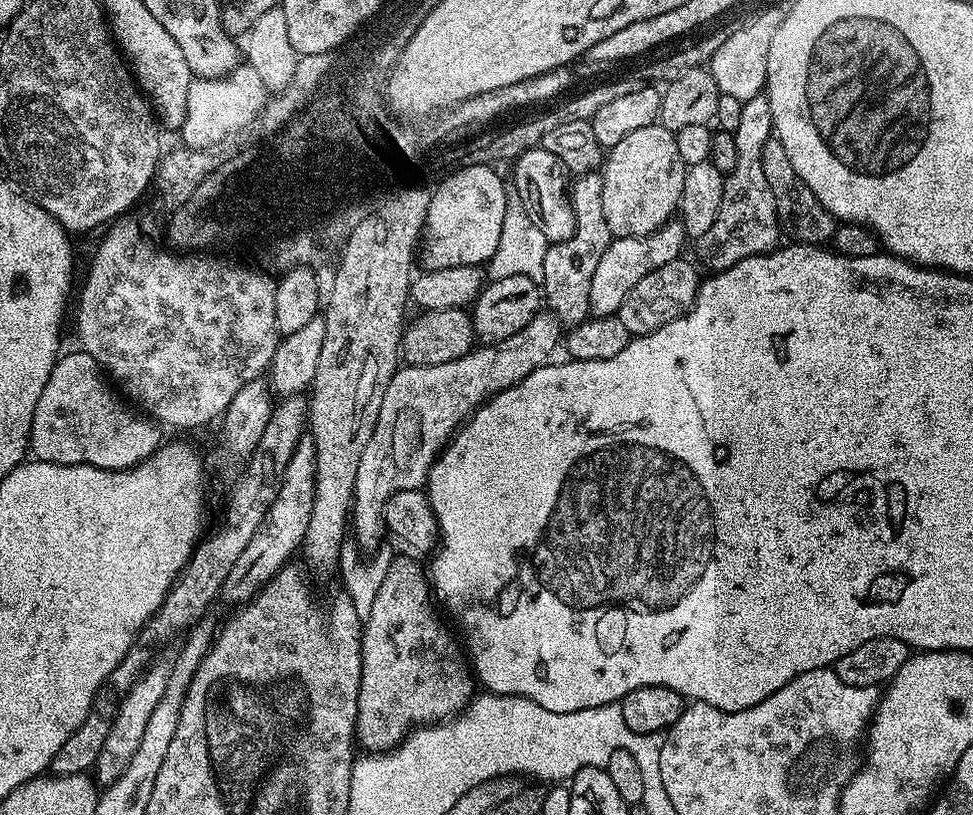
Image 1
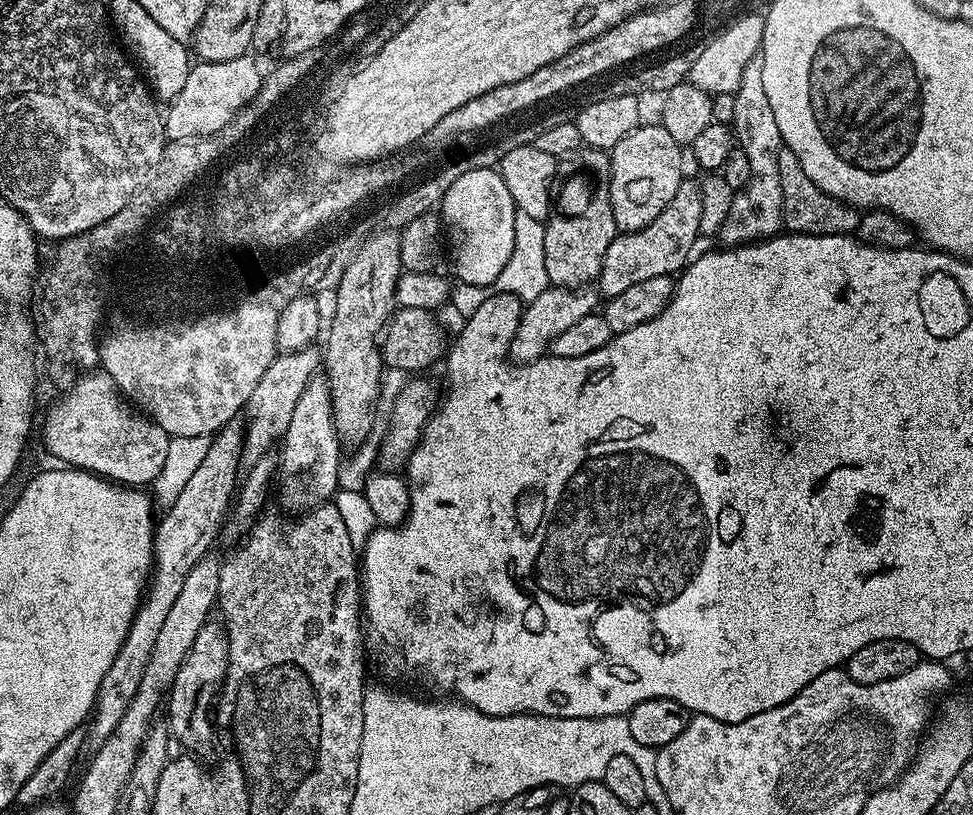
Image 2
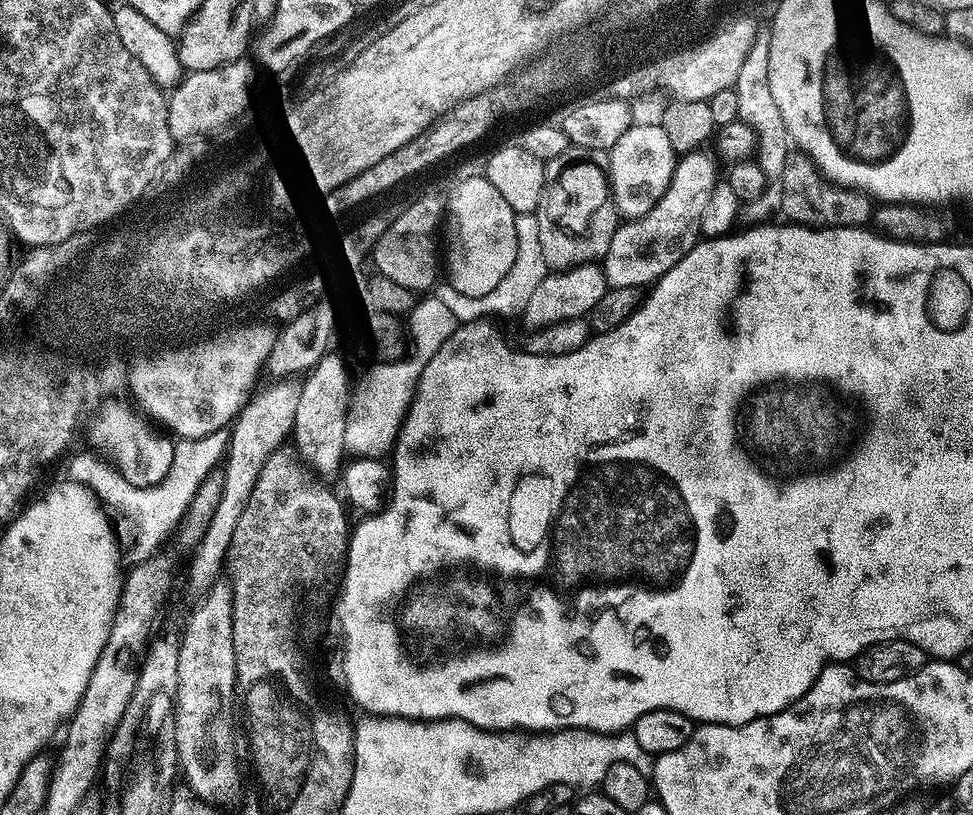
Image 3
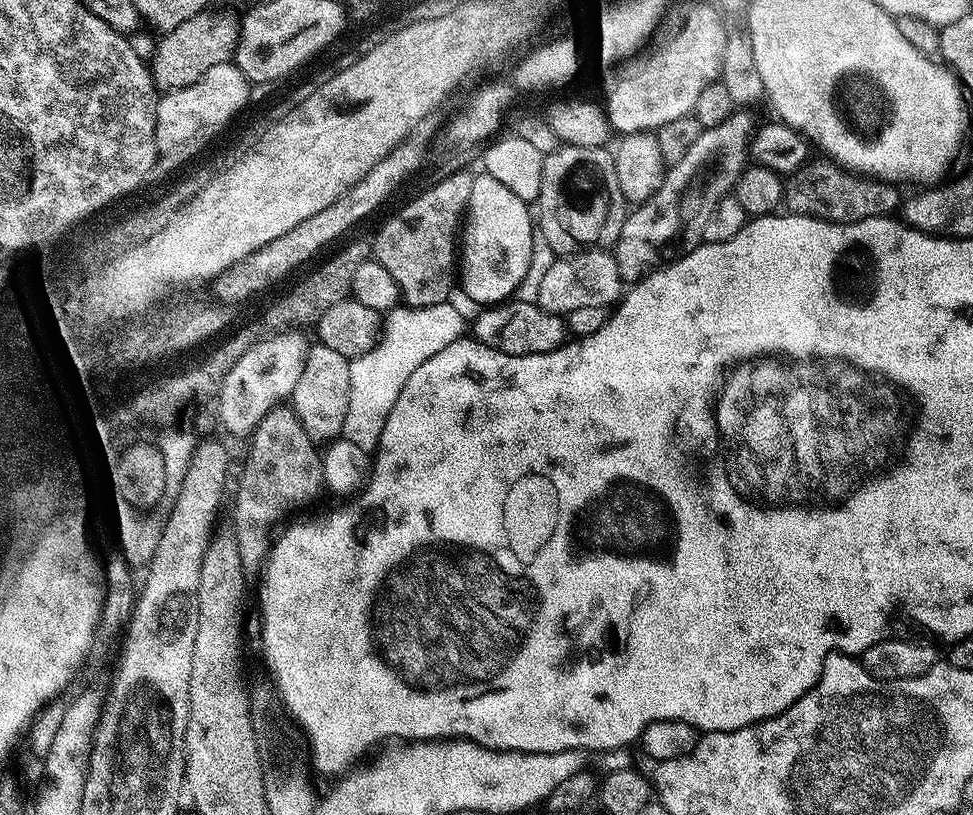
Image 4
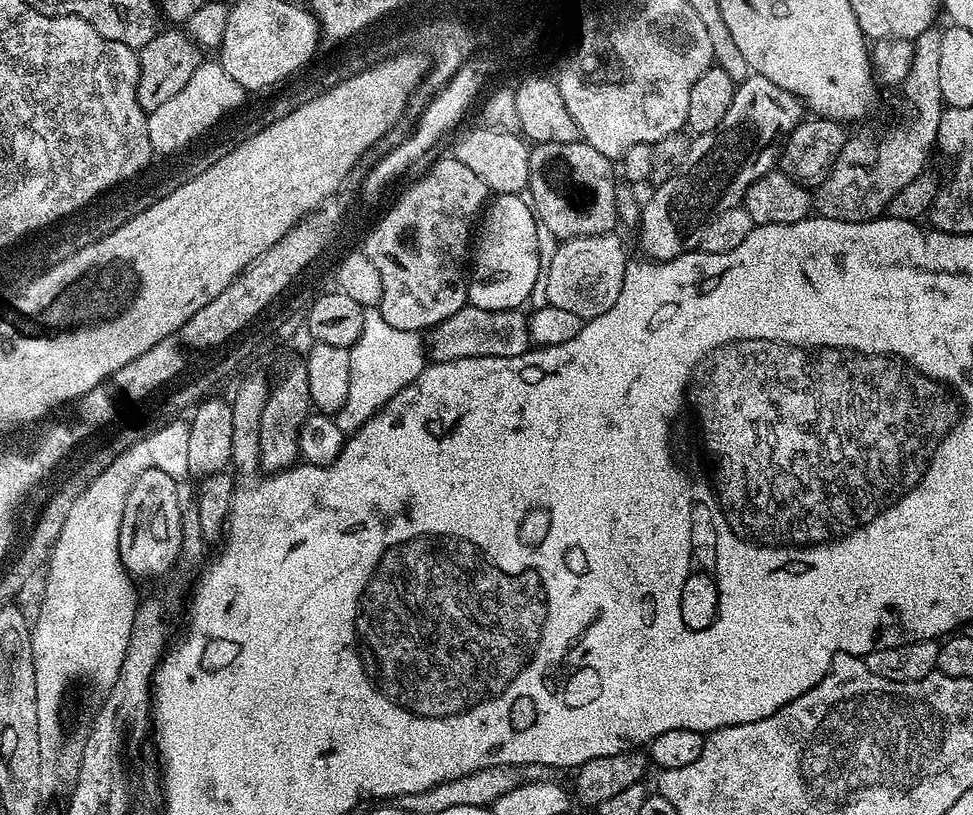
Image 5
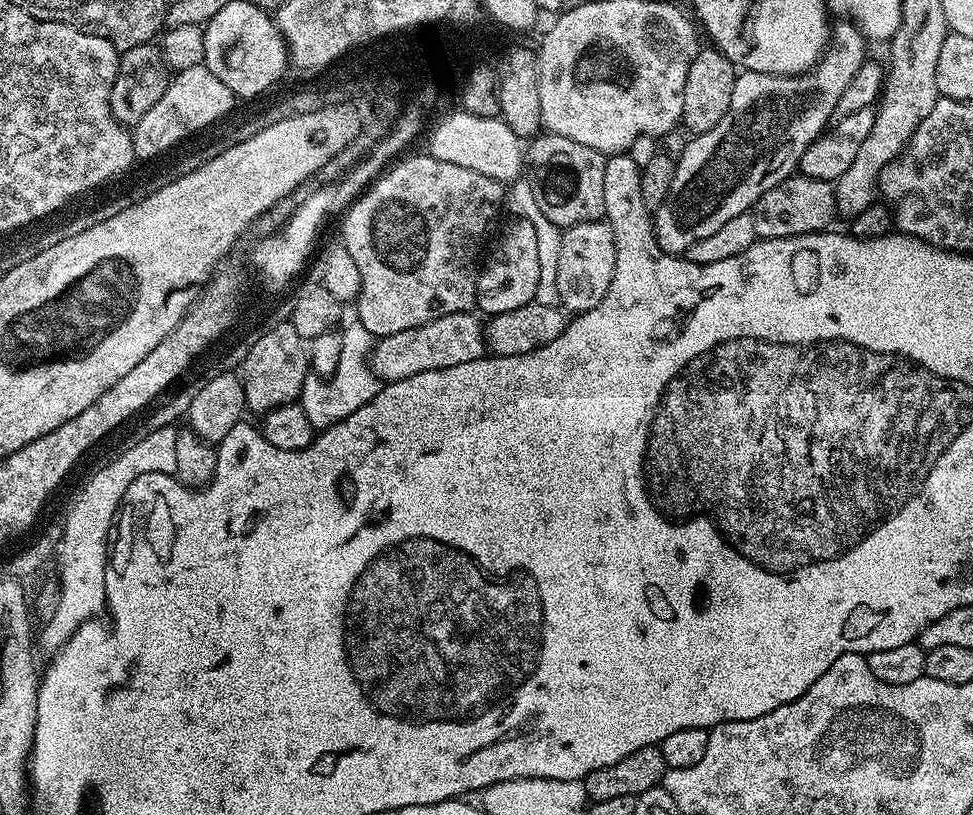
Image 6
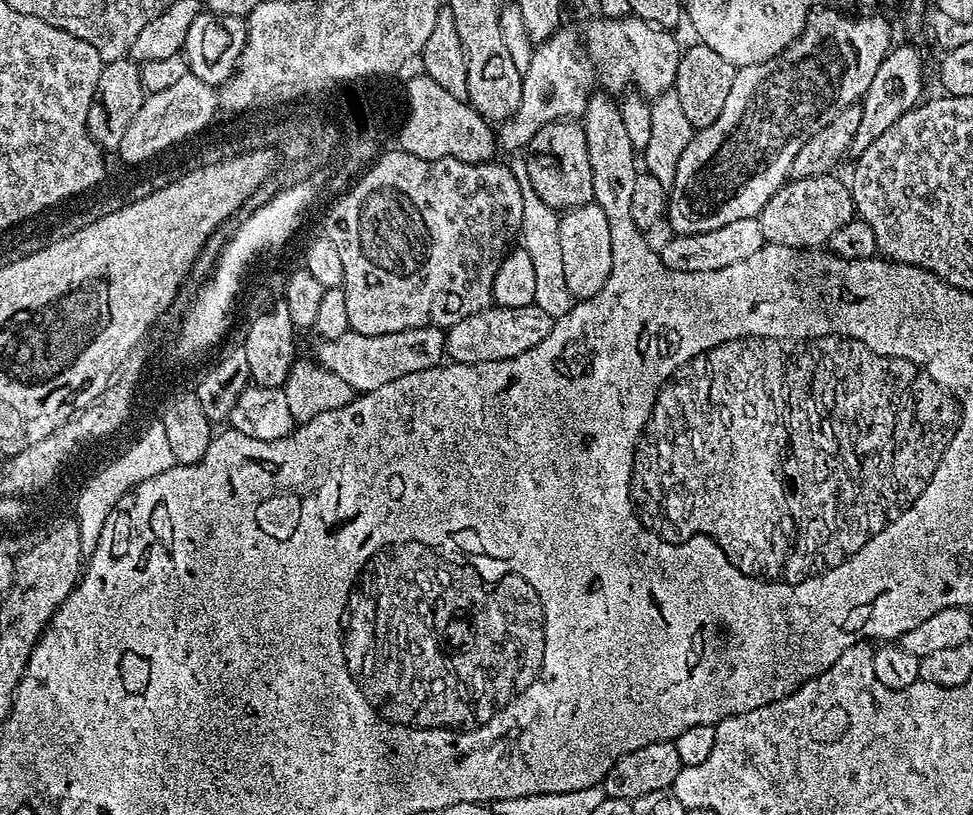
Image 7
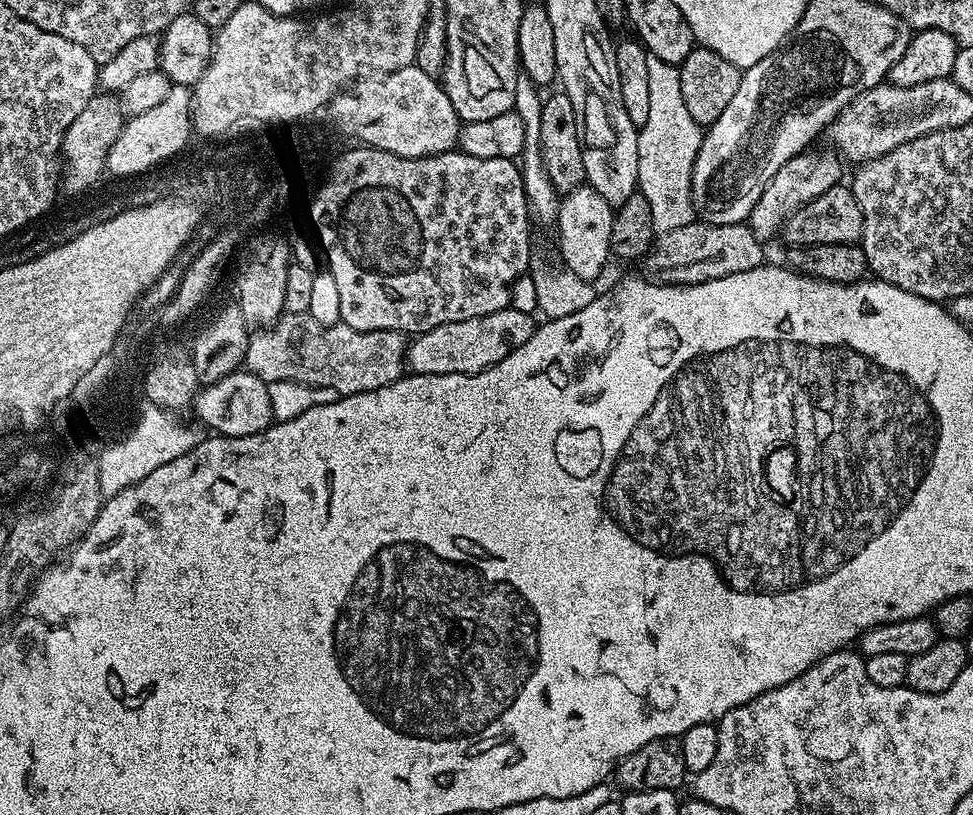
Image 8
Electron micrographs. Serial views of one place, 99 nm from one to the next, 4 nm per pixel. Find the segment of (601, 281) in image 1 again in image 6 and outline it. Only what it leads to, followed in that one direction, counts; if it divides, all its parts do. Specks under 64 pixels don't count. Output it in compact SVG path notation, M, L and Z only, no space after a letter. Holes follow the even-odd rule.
M844 23L848 24L831 25L830 39L823 56L813 68L798 76L745 71L737 75L734 94L730 97L730 110L726 110L722 122L718 122L714 130L706 130L706 134L689 139L684 153L676 160L676 173L674 182L670 182L670 194L666 194L662 206L654 209L656 241L663 252L687 253L694 242L714 234L714 230L730 222L730 218L738 218L738 214L751 212L764 191L770 190L797 171L806 146L810 146L810 142L817 140L820 133L829 127L830 121L836 116L836 107L846 86L850 86L850 78L858 74L866 59L866 37L855 23Z

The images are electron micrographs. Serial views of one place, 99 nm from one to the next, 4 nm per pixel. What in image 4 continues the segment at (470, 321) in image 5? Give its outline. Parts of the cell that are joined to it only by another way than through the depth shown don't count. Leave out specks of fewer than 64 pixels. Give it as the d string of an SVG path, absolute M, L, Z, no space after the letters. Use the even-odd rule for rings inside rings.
M519 298L481 307L476 319L471 321L470 332L479 344L511 356L546 354L561 347L566 340L566 324L557 313L548 312L537 303Z

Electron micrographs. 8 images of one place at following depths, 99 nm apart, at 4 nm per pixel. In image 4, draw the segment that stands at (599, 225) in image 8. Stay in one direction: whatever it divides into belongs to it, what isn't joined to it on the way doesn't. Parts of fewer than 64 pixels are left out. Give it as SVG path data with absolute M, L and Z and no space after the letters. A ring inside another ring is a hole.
M603 247L585 248L579 252L557 255L549 269L542 274L536 303L548 312L566 314L581 306L598 306L607 309L615 305L622 296L620 266L615 255ZM556 259L556 260L555 260ZM621 287L621 288L620 288Z

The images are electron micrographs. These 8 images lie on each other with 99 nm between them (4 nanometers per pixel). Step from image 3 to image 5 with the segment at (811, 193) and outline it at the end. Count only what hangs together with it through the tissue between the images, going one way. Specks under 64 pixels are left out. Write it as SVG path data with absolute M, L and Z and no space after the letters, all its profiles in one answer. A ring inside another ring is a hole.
M933 26L917 36L913 65L902 91L908 99L904 117L893 128L873 140L849 138L828 177L814 189L814 208L819 215L842 222L866 222L883 215L894 194L913 182L929 167L928 155L936 148L942 97L938 86L938 54L942 50L941 29Z

